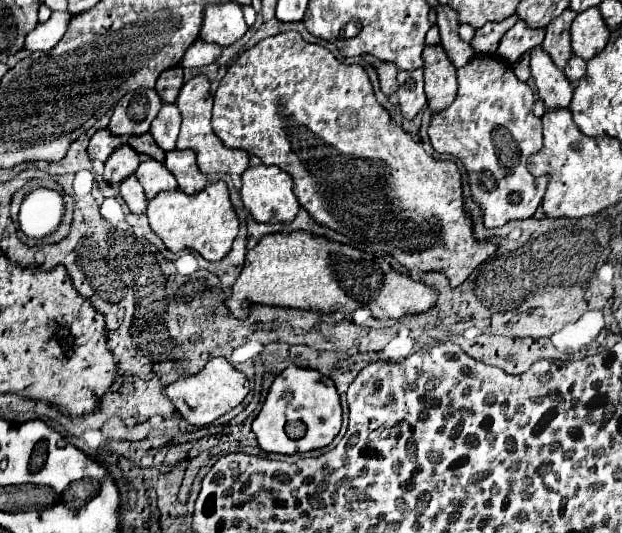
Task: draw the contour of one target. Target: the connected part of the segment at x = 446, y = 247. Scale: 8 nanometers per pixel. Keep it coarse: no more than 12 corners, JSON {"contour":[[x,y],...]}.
{"contour":[[295,30],[229,66],[211,126],[291,174],[319,224],[443,272],[471,234],[455,162]]}

